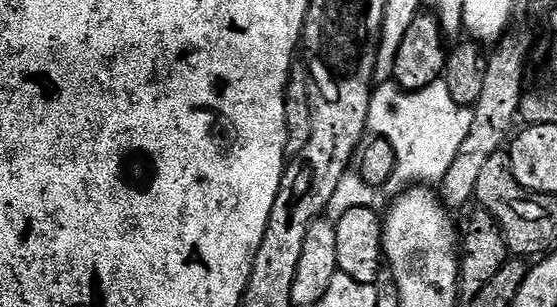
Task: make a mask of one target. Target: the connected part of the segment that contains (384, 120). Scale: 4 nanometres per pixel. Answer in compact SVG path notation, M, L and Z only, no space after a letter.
M440 79L429 83L429 87L421 87L413 93L408 93L405 89L400 89L398 87L391 88L386 84L379 83L374 86L371 102L369 103L369 119L367 120L367 132L370 136L383 137L387 142L391 144L395 149L395 176L393 178L394 184L399 184L403 186L399 187L415 187L420 183L431 183L427 181L432 181L432 183L438 183L442 181L443 177L449 171L449 167L453 167L453 159L457 159L457 155L461 151L461 145L465 143L465 139L469 136L469 131L473 128L473 119L475 118L474 112L468 106L457 103L457 99L453 99L453 94L449 91L446 80Z

